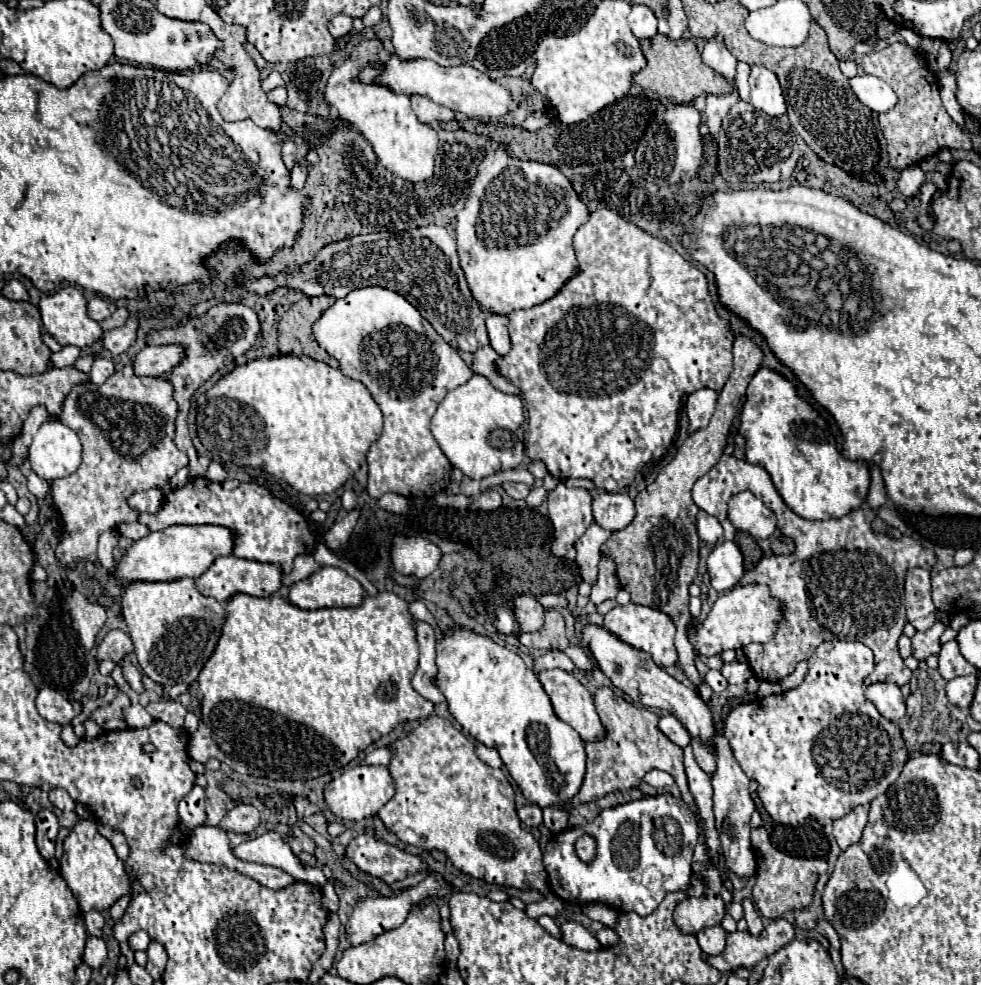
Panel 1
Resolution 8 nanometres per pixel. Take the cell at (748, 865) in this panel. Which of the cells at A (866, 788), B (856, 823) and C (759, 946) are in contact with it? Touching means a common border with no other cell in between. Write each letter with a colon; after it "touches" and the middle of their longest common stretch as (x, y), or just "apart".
A: touches (735, 756)
B: apart
C: apart

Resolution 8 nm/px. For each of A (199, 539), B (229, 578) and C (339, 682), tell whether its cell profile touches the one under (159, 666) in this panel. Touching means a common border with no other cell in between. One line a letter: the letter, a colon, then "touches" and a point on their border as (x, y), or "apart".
A: touches (159, 581)
B: touches (205, 595)
C: touches (217, 642)

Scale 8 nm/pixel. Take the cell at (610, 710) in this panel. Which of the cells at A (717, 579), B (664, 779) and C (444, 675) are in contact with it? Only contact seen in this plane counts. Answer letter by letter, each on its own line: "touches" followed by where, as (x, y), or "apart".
A: apart
B: touches (661, 770)
C: touches (581, 783)

